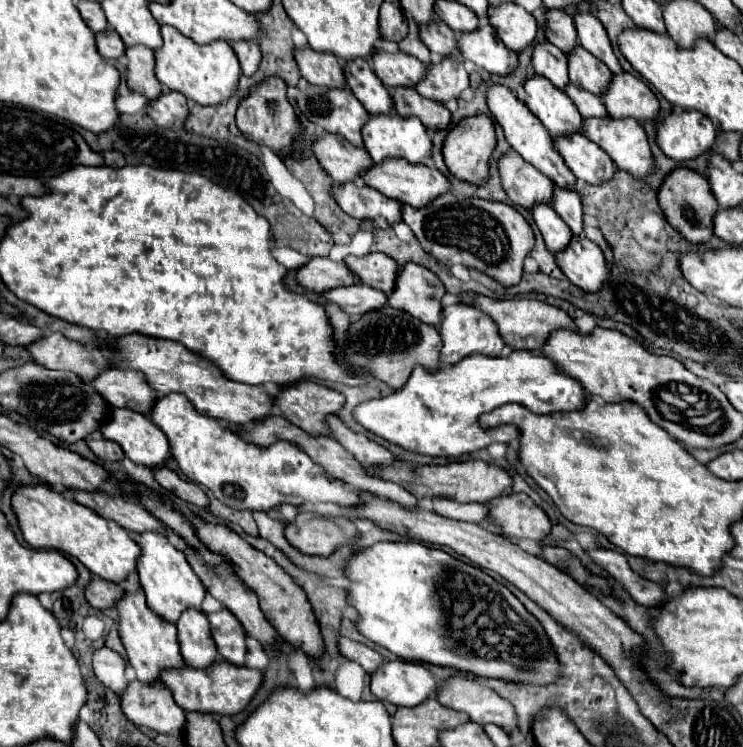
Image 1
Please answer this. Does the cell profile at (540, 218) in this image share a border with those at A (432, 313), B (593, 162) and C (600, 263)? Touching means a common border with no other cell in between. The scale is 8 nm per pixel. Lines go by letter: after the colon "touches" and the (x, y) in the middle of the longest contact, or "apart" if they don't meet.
A: apart
B: apart
C: touches (565, 247)

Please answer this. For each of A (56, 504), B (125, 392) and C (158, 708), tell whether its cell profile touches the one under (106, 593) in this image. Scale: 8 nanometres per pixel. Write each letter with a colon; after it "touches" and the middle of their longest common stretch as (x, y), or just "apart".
A: touches (107, 579)
B: apart
C: apart

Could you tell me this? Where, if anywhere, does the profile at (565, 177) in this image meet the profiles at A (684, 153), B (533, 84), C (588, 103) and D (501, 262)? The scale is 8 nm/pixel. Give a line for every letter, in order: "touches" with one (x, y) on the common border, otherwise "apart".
A: apart
B: touches (538, 119)
C: apart
D: apart

